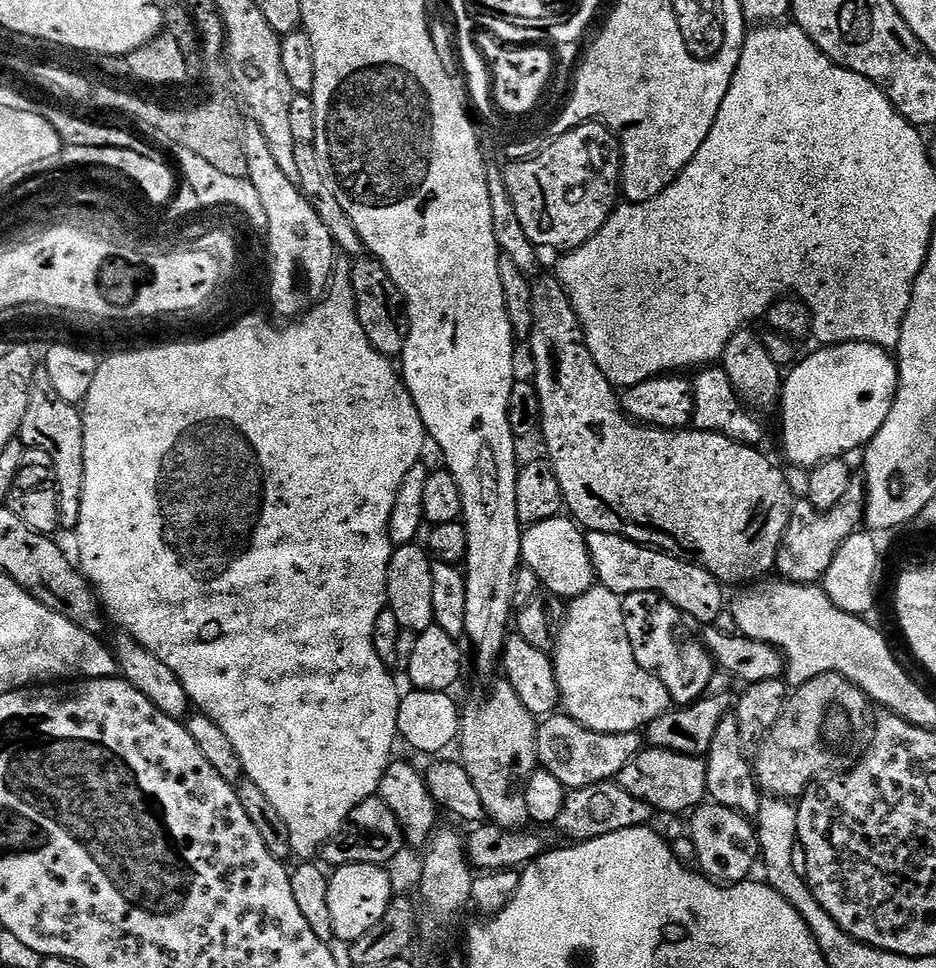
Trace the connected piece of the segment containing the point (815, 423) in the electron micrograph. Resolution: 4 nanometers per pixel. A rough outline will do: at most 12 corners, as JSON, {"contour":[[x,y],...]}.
{"contour":[[866,342],[787,373],[784,456],[803,470],[859,453],[900,381]]}

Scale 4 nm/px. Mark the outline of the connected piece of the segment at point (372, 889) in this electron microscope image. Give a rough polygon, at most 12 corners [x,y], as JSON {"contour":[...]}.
{"contour":[[379,864],[329,875],[334,937],[351,946],[392,905]]}

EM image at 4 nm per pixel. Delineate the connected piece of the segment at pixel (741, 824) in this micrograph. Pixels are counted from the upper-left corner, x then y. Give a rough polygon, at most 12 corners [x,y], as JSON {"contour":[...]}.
{"contour":[[705,802],[691,813],[695,863],[716,884],[757,867],[758,828]]}

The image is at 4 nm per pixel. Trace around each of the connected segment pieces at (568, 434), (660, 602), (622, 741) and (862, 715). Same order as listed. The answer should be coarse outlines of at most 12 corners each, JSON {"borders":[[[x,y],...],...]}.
{"borders":[[[555,274],[532,280],[539,431],[581,529],[775,569],[759,447],[625,414]],[[654,591],[622,602],[638,664],[677,707],[705,695],[715,660],[701,643],[678,644],[682,616]],[[553,714],[536,759],[566,790],[616,780],[645,747]],[[797,687],[755,749],[756,783],[792,802],[870,739],[863,690]]]}

